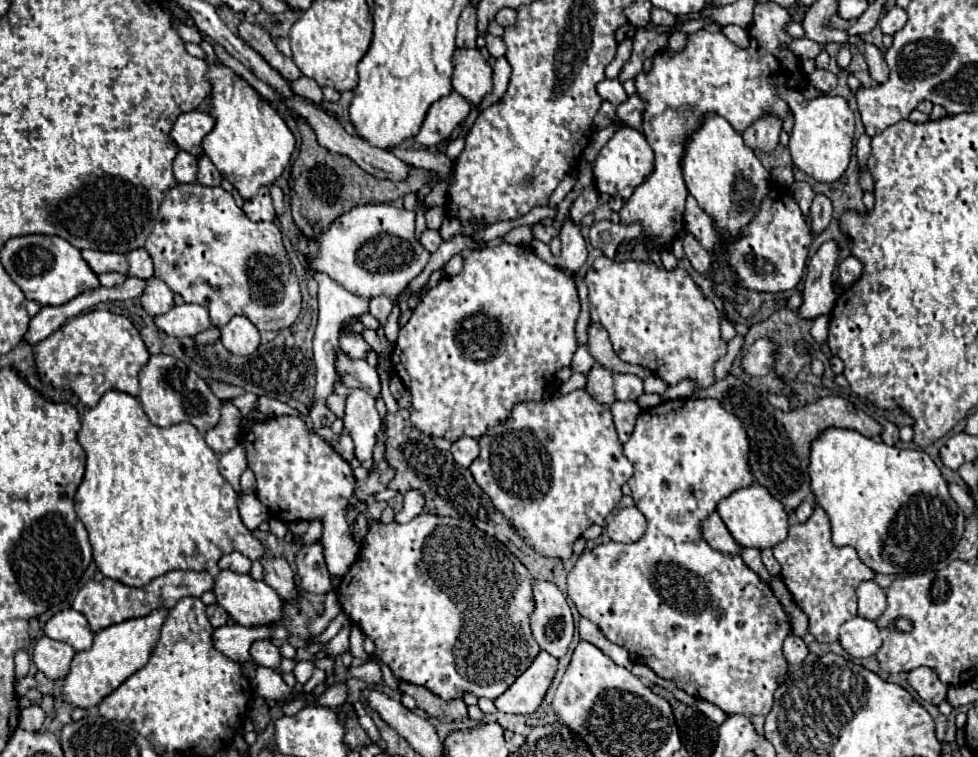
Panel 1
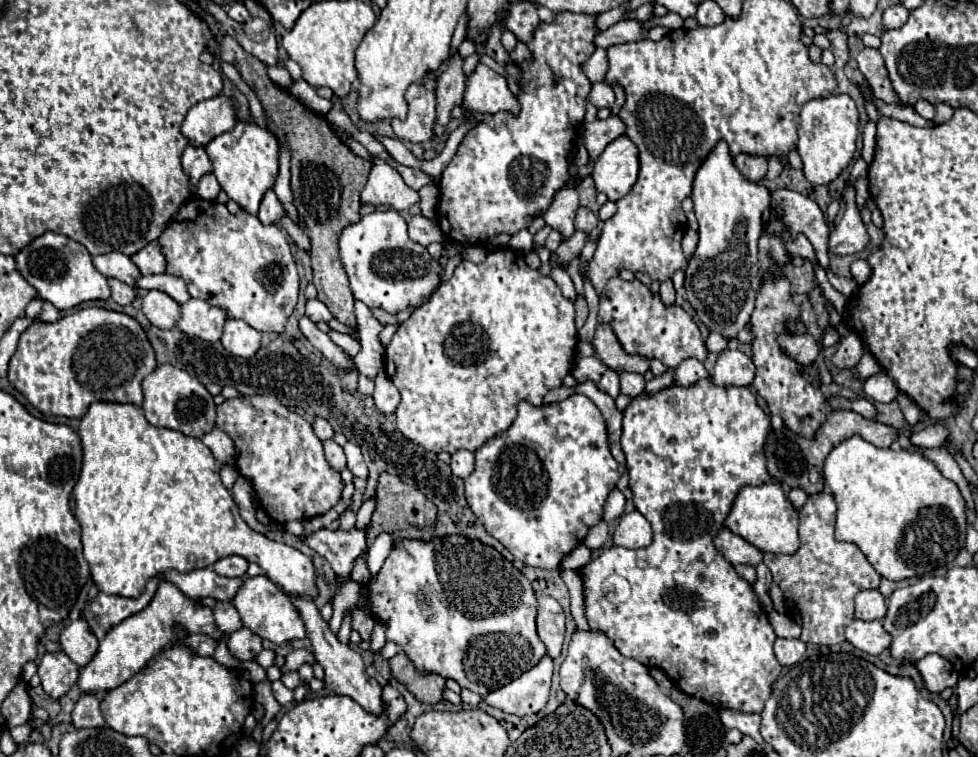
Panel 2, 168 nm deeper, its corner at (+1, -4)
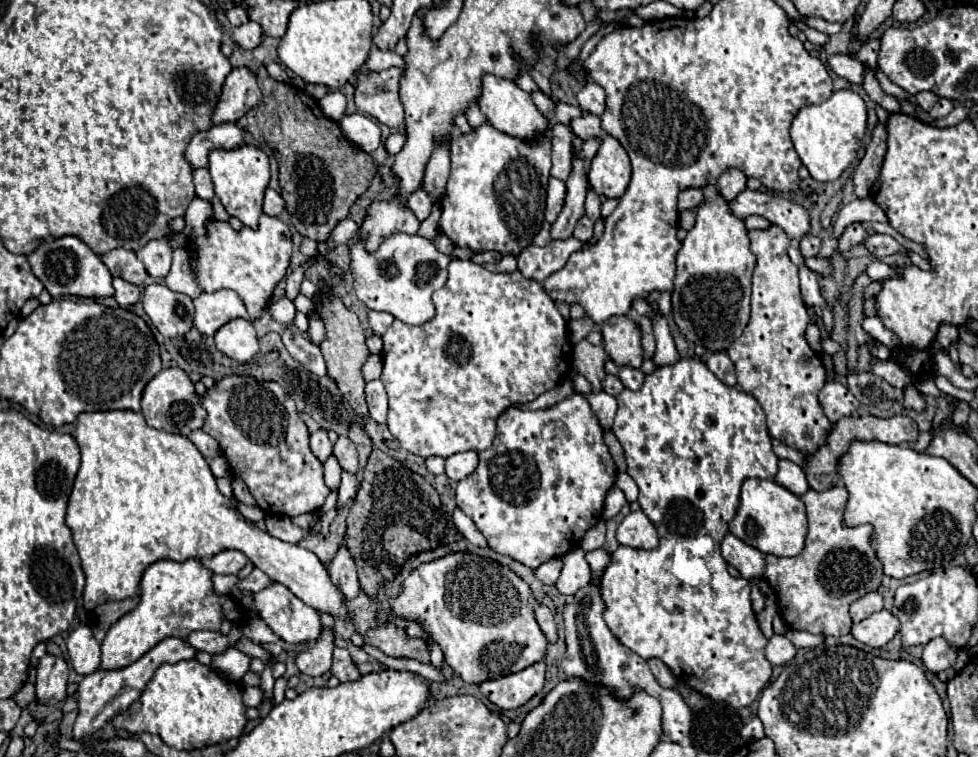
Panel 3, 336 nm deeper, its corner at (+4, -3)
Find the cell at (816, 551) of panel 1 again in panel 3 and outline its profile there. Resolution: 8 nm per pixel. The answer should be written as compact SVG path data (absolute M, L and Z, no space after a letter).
M840 484L826 492L808 490L802 496L808 514L806 546L798 556L778 558L766 556L764 580L778 598L778 612L792 630L806 630L810 634L842 636L852 628L848 608L860 596L874 592L882 582L882 564L870 544L872 526L860 524L848 528L844 524L844 508L848 490Z

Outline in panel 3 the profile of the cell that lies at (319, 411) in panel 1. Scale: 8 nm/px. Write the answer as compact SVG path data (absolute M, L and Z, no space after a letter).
M318 430L310 436L310 450L314 452L314 456L320 460L320 462L326 462L332 454L332 444L328 440L328 434L326 430Z

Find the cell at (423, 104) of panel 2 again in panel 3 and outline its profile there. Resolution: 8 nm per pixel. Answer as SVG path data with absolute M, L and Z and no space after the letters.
M388 68L382 72L368 72L368 74L364 74L362 70L356 70L354 76L350 78L350 82L356 88L354 90L354 104L356 104L358 112L370 114L378 122L382 122L394 130L402 130L404 128L404 110L402 110L402 102L398 96L400 76L402 76L400 68Z

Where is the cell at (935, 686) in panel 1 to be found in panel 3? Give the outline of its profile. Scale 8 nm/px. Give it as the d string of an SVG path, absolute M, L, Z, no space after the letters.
M938 636L938 638L932 638L932 640L926 644L926 648L924 648L924 652L922 652L922 662L924 662L924 666L926 666L930 672L938 674L938 672L942 672L942 670L954 668L956 656L958 656L958 650L952 648L942 636Z

